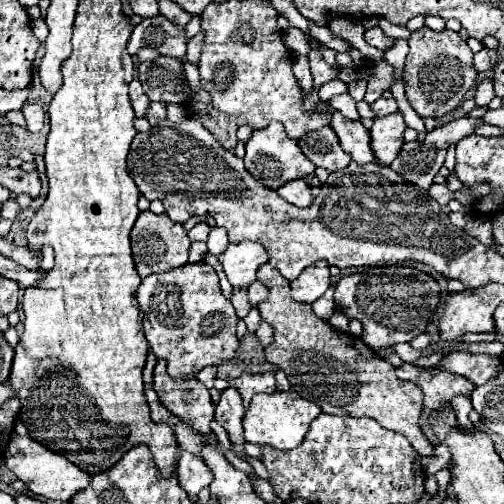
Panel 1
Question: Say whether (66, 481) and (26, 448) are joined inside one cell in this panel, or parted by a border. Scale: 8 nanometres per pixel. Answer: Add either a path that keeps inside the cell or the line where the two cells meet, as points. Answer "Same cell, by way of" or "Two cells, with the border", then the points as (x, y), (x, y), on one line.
Same cell, by way of (47, 465)

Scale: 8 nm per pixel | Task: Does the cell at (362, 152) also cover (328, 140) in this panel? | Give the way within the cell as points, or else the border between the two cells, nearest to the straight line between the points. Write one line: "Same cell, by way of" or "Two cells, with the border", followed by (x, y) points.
Two cells, with the border (329, 126), (338, 135), (342, 149), (349, 153), (353, 160)

